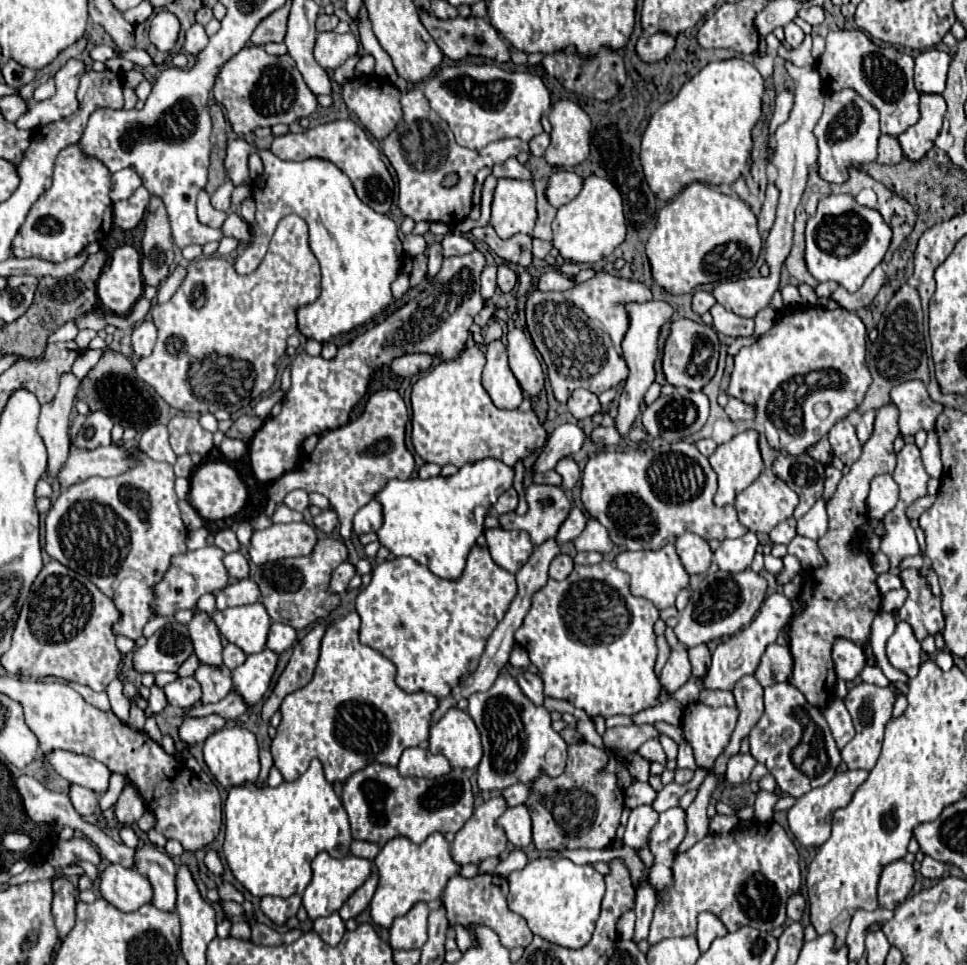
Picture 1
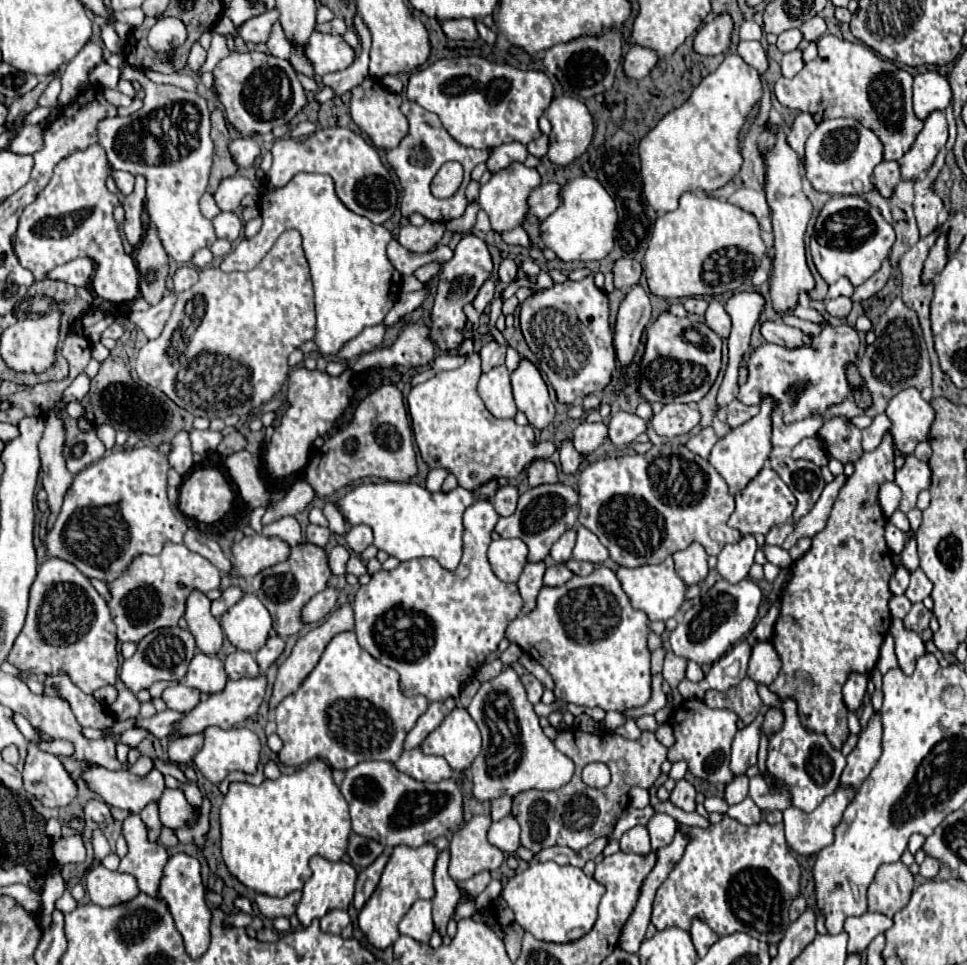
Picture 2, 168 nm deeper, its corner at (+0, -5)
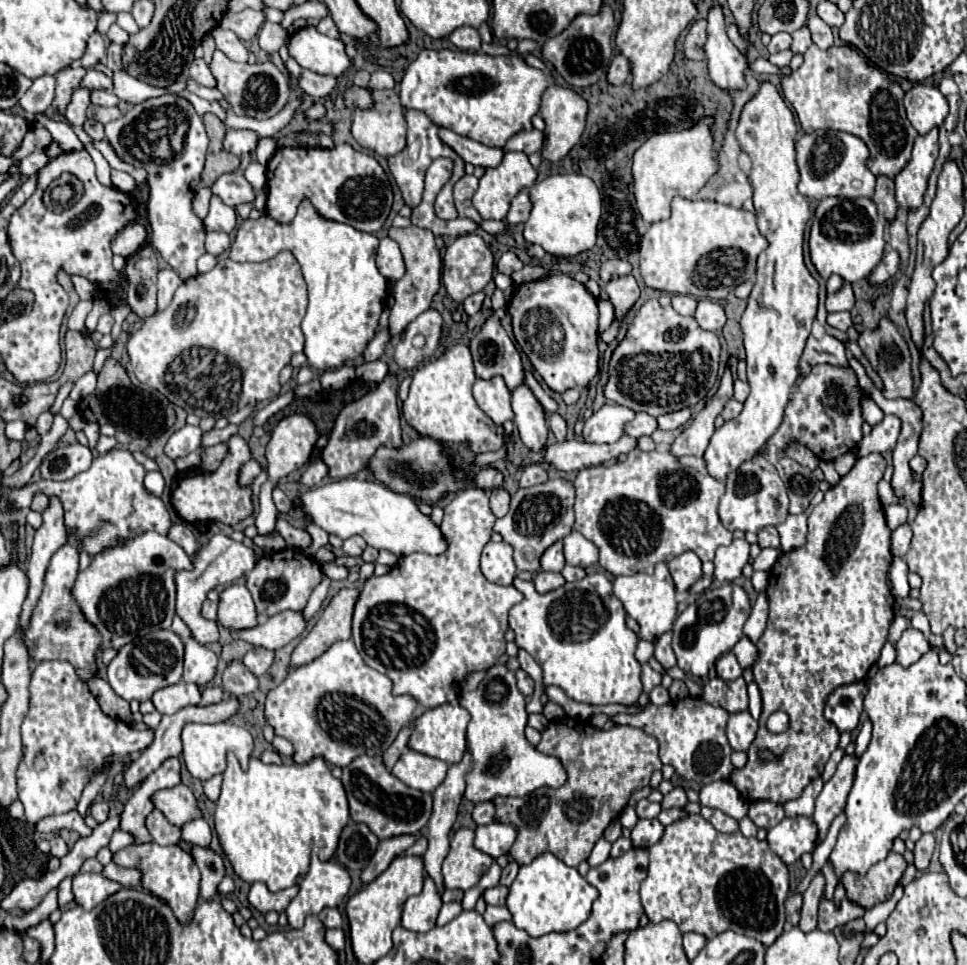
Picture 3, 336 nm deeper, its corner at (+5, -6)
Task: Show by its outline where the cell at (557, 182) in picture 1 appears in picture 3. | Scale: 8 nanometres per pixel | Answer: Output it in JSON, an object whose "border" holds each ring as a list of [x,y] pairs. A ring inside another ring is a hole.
{"border":[[[524,189],[524,191],[520,191],[520,193],[512,199],[510,211],[508,211],[508,215],[506,215],[504,221],[506,221],[508,225],[524,223],[528,215],[530,215],[530,199],[528,199],[528,193],[526,193],[526,189]]]}

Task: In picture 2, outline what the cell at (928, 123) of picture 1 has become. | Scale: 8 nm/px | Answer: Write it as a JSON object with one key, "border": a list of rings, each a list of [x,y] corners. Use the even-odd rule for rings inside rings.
{"border":[[[933,110],[925,118],[925,126],[919,132],[917,140],[913,142],[911,150],[899,160],[901,178],[903,180],[917,180],[935,160],[937,152],[947,142],[947,120],[943,110]]]}

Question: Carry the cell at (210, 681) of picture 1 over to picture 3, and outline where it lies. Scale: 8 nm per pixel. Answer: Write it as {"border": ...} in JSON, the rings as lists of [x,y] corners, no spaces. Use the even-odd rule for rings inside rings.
{"border":[[[188,639],[184,643],[184,675],[182,675],[184,681],[204,687],[212,683],[216,665],[218,657],[210,647],[198,643],[196,639]]]}

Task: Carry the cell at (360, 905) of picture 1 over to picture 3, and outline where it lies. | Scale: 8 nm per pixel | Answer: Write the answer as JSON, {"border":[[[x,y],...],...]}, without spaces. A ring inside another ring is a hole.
{"border":[[[414,833],[414,835],[398,835],[398,837],[390,837],[380,841],[378,851],[374,853],[374,857],[370,859],[368,867],[362,871],[362,883],[370,883],[374,881],[382,871],[388,869],[388,865],[392,863],[394,857],[404,855],[406,849],[410,845],[414,845],[416,839],[420,839],[422,833]]]}

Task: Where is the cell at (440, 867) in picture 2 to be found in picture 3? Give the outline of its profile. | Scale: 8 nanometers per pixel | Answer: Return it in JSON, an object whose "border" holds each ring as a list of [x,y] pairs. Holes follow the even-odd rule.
{"border":[[[470,751],[464,753],[462,761],[456,763],[456,765],[450,765],[448,773],[446,773],[446,779],[438,785],[438,789],[432,793],[432,799],[434,799],[434,809],[432,809],[432,817],[430,817],[430,823],[428,823],[428,829],[426,829],[426,839],[428,839],[428,851],[424,853],[424,867],[426,867],[426,873],[436,881],[440,893],[444,891],[442,887],[442,873],[440,873],[440,867],[442,867],[442,861],[446,857],[446,853],[450,851],[450,829],[456,821],[456,813],[458,813],[458,805],[462,801],[462,793],[466,789],[466,773],[470,771],[470,765],[472,765],[472,755]]]}

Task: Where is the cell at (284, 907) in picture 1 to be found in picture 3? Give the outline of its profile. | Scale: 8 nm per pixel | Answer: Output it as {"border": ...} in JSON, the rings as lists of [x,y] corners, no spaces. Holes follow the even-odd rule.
{"border":[[[254,883],[248,893],[248,899],[250,899],[250,905],[262,913],[268,913],[268,911],[282,913],[286,909],[286,905],[296,897],[296,893],[298,893],[298,885],[272,893],[272,891],[268,891],[268,887],[264,883]]]}

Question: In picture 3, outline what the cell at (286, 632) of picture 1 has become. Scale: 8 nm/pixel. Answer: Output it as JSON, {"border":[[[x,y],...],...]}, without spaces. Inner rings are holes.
{"border":[[[250,649],[246,655],[244,655],[244,659],[242,659],[242,663],[256,675],[256,677],[260,677],[262,673],[266,673],[266,669],[272,665],[272,661],[274,661],[274,651],[268,651],[268,649]]]}

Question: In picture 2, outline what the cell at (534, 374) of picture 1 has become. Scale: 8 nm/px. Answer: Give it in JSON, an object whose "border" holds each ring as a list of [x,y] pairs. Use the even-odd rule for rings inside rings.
{"border":[[[521,358],[519,366],[511,372],[511,384],[515,404],[527,416],[529,424],[539,430],[547,428],[555,416],[555,408],[549,400],[545,382],[531,360]]]}

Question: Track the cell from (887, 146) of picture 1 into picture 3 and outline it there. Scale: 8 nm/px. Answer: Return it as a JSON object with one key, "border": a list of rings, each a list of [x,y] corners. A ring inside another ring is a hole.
{"border":[[[878,177],[876,181],[876,193],[872,197],[872,201],[878,205],[878,213],[884,221],[892,223],[896,219],[896,211],[898,211],[898,203],[894,199],[894,181],[888,177]]]}

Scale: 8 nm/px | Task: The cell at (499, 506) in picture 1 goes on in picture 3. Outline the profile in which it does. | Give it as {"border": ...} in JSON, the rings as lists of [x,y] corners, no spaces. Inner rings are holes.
{"border":[[[498,487],[490,493],[490,509],[496,517],[504,517],[508,513],[508,507],[510,507],[510,495],[506,489]]]}

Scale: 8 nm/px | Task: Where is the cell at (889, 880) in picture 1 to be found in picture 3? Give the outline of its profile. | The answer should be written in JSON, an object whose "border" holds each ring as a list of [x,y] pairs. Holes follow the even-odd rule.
{"border":[[[890,851],[888,857],[876,865],[872,865],[866,871],[866,875],[856,875],[856,873],[846,871],[842,875],[840,883],[846,889],[846,897],[852,903],[856,903],[864,909],[870,909],[876,903],[882,903],[892,895],[904,869],[906,869],[904,857],[896,851]]]}

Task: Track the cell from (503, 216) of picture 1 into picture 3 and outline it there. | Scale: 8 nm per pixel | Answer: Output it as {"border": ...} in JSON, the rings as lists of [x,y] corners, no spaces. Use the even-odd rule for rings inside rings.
{"border":[[[504,153],[502,161],[498,167],[488,167],[484,171],[484,175],[480,177],[480,187],[476,189],[474,197],[472,197],[472,203],[476,207],[476,211],[482,215],[482,219],[496,219],[496,221],[502,221],[506,217],[506,209],[510,207],[510,201],[512,197],[534,185],[536,181],[536,169],[530,165],[528,161],[528,155],[526,153]]]}

